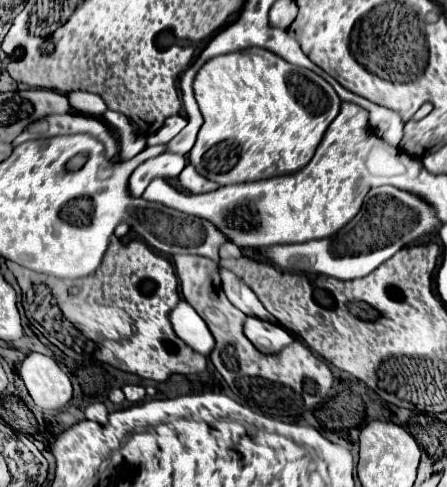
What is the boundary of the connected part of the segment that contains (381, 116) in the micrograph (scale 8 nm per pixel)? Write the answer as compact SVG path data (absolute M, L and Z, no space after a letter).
M325 74L323 78L335 88L335 92L339 94L341 100L359 104L361 108L365 108L365 110L369 112L369 124L371 124L371 128L375 130L375 134L377 134L379 138L383 138L383 140L389 142L391 146L399 146L399 142L401 142L401 138L403 138L403 120L401 120L401 116L399 116L395 110L383 108L383 106L379 106L379 104L369 102L367 98L361 98L361 96L349 92L349 90L343 88L339 82L335 82L335 78L331 78L331 76L327 76L327 74Z

